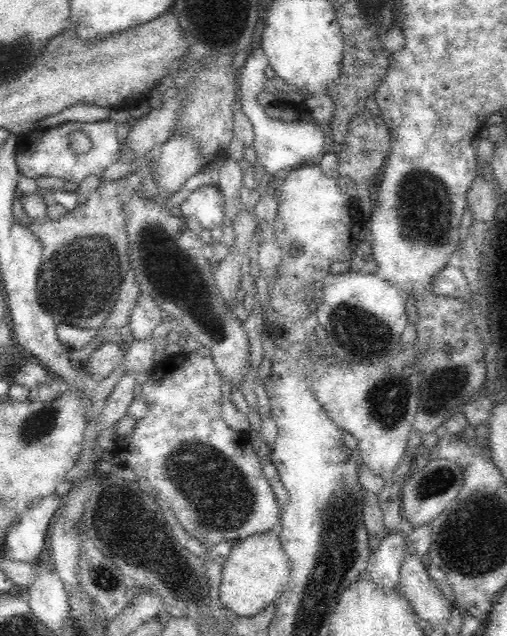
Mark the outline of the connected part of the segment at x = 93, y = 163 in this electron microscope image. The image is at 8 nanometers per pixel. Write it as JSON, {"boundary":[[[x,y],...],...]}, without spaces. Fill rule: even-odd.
{"boundary":[[[111,120],[101,122],[82,123],[68,122],[56,128],[46,130],[30,130],[28,136],[19,136],[16,148],[16,163],[22,176],[37,179],[45,176],[56,176],[63,180],[69,180],[80,184],[84,178],[90,175],[102,176],[106,168],[118,160],[123,160],[120,143],[116,137],[116,124]],[[72,132],[84,132],[92,142],[92,147],[87,153],[78,155],[70,145],[70,134]]]}

